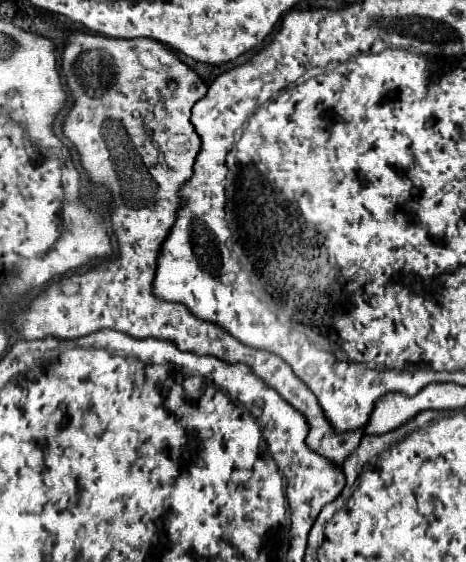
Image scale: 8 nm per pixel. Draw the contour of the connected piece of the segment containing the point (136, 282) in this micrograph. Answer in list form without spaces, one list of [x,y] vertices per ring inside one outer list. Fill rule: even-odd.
[[[88,33],[68,37],[68,45],[62,53],[62,71],[72,89],[74,107],[64,121],[64,135],[76,145],[89,181],[88,187],[82,185],[82,193],[90,196],[86,205],[100,214],[106,230],[114,234],[120,255],[113,250],[113,258],[93,260],[80,269],[55,277],[50,281],[52,285],[38,294],[30,294],[30,298],[36,299],[28,311],[16,317],[16,329],[24,339],[78,339],[100,329],[114,329],[138,339],[154,337],[172,341],[182,351],[212,355],[226,363],[244,363],[256,377],[268,383],[268,387],[278,391],[284,401],[304,413],[310,425],[306,445],[336,467],[342,467],[346,457],[356,451],[364,431],[334,433],[314,393],[278,355],[244,347],[218,325],[196,319],[184,305],[166,303],[152,295],[158,249],[176,221],[176,209],[180,205],[178,189],[192,175],[198,147],[184,145],[184,135],[176,135],[178,147],[174,149],[170,149],[168,143],[160,147],[156,141],[148,141],[152,139],[152,131],[146,123],[152,121],[154,109],[162,107],[162,91],[168,85],[170,67],[184,67],[184,63],[180,63],[166,45],[154,39],[122,41]],[[134,111],[140,111],[140,119],[132,115]],[[98,191],[109,191],[112,201],[108,205],[103,203]]]

